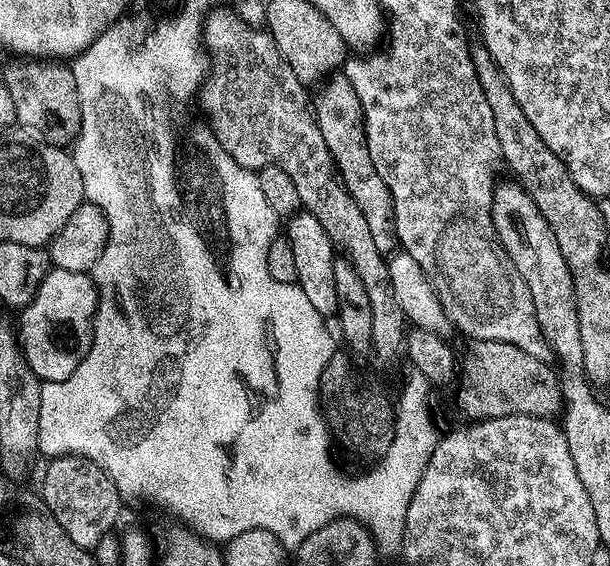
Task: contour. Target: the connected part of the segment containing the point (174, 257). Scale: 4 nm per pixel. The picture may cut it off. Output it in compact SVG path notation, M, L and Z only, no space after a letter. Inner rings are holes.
M161 19L155 20L154 26L142 37L141 31L126 20L115 21L72 61L82 116L82 126L72 142L72 156L84 183L85 200L102 208L110 230L108 243L92 270L94 283L98 287L92 347L80 367L76 367L68 379L43 384L40 391L38 453L46 456L46 459L66 457L69 453L88 458L110 476L123 502L130 503L139 498L155 501L160 508L175 513L178 516L175 518L207 541L227 543L242 532L263 529L271 532L285 547L296 547L329 521L335 521L338 517L352 517L363 523L374 521L375 540L384 549L401 550L406 535L408 503L412 503L412 495L424 475L424 467L428 467L428 459L432 459L432 451L440 440L426 407L426 395L432 391L430 382L421 375L409 378L410 393L406 401L397 403L398 445L392 445L385 464L377 468L374 477L366 481L342 481L342 477L330 469L330 461L326 461L326 433L322 433L320 423L323 414L318 410L318 372L325 354L331 348L327 322L320 311L312 307L308 295L304 295L297 283L276 283L276 279L268 275L268 247L272 247L275 237L279 236L280 218L276 211L272 211L268 199L264 199L257 172L240 167L240 163L228 155L215 130L209 124L201 125L194 118L194 96L206 81L208 53L204 41L194 41L194 33L186 33L186 29L178 29L178 41L174 41L170 25L165 25Z

